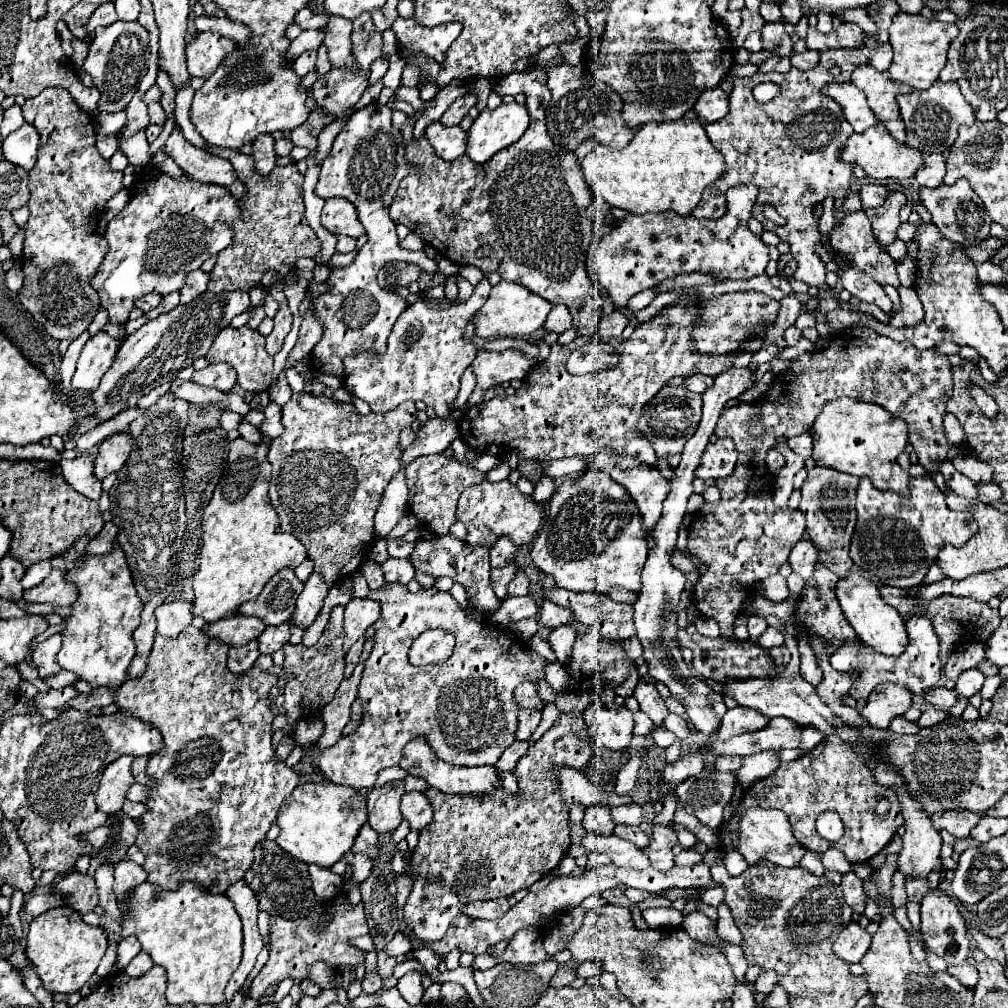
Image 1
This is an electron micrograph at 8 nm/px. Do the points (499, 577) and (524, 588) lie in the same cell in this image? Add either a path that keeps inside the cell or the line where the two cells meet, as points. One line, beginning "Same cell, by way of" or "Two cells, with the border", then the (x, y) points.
Two cells, with the border (508, 596), (508, 587), (509, 584), (512, 582), (512, 579), (514, 579), (515, 577), (515, 570), (517, 570), (518, 562)

